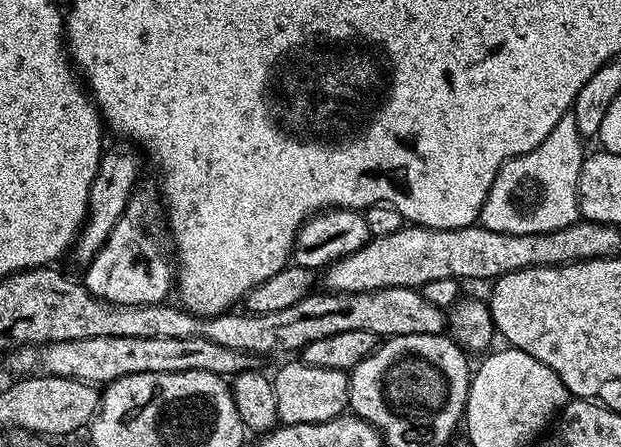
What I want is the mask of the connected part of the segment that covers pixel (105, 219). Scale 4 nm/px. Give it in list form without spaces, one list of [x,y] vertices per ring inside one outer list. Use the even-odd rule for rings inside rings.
[[[126,140],[115,141],[115,146],[103,153],[96,176],[92,180],[92,188],[88,192],[88,208],[86,209],[86,221],[82,223],[82,230],[74,240],[72,255],[82,268],[90,265],[96,252],[108,240],[112,228],[122,219],[124,208],[128,204],[131,194],[136,189],[134,181],[138,178],[138,169],[142,166],[143,155],[139,147]]]

